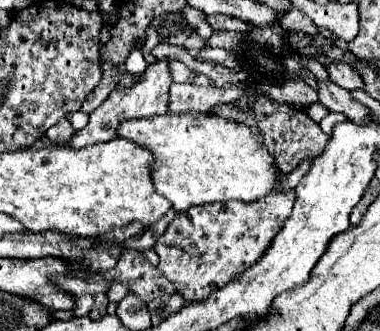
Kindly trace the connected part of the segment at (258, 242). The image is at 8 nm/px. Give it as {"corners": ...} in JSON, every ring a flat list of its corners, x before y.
{"corners":[[287,191,287,193,269,193,259,201,251,201,251,205,243,201,225,201,215,205,195,205,195,209,177,213,175,219,169,223,165,235,159,237,159,241,155,243,155,251,159,255,159,271,167,279,171,279,177,293,185,301,207,299,211,293,215,293,215,289,227,285,227,281,231,281,235,273,243,273,247,265,255,265,259,255,263,255,267,245,271,245,271,241,275,239,275,233,279,233,287,217,291,217,293,203,295,191]]}

